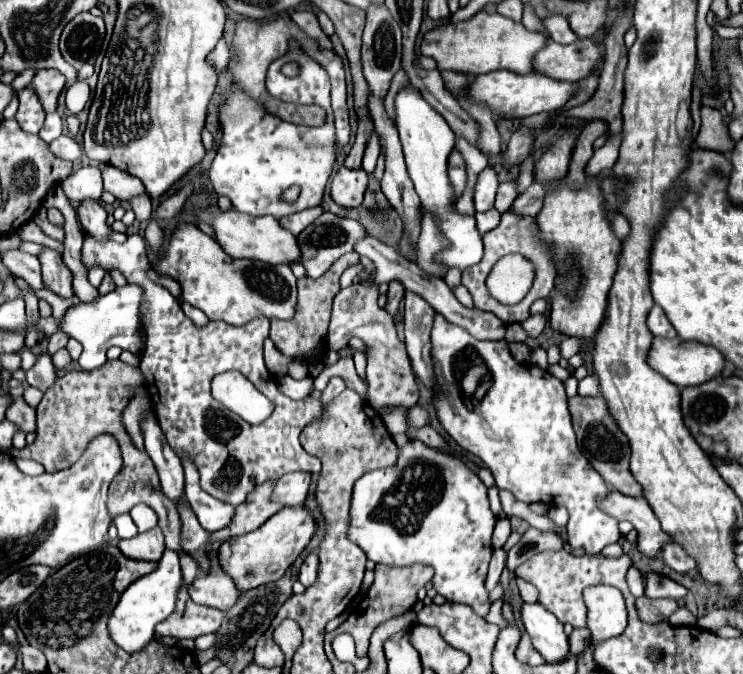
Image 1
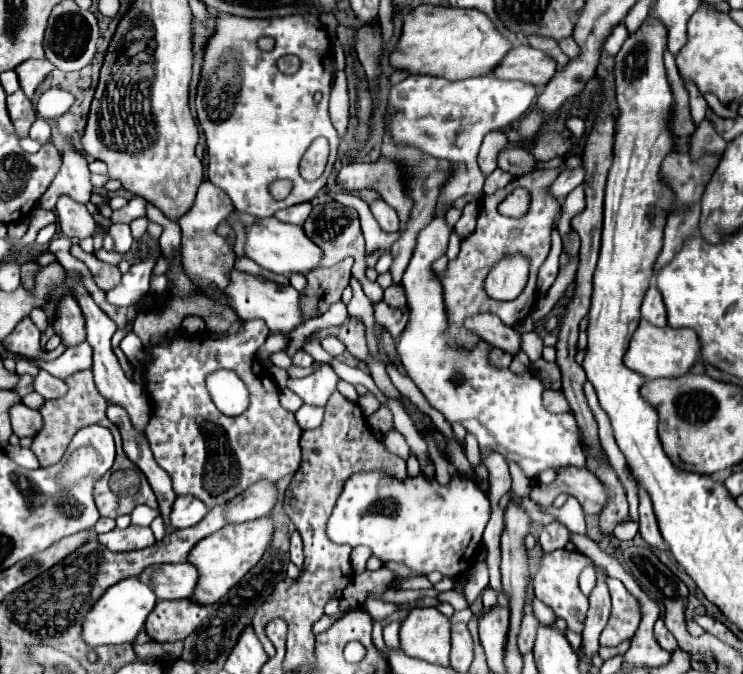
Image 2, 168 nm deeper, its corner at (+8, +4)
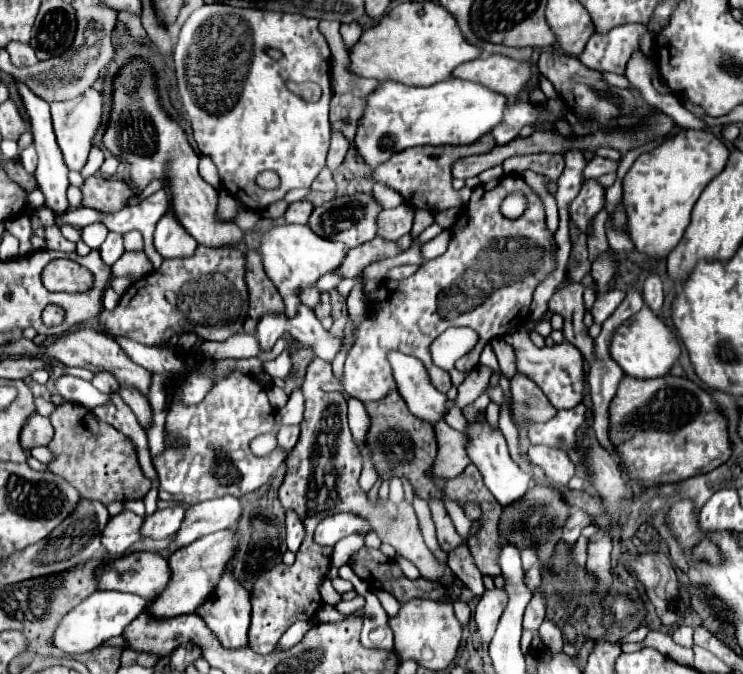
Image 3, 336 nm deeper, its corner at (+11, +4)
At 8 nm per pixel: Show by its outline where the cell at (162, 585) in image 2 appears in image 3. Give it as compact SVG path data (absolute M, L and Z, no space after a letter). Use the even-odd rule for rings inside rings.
M137 552L105 566L99 578L101 590L119 590L155 600L169 584L169 562L155 552Z

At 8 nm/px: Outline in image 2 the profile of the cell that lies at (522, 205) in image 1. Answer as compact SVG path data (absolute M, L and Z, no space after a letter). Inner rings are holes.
M584 164L582 166L578 166L578 168L574 168L574 170L564 170L558 178L556 178L556 182L552 184L552 194L558 198L558 200L564 200L566 196L568 196L568 192L572 192L578 184L582 184L584 182L584 176L586 176L586 170L584 170Z

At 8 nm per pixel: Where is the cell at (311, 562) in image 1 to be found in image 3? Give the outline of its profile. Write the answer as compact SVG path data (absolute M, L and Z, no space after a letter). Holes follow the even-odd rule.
M287 512L287 548L291 552L297 552L301 546L301 540L305 536L305 528L299 522L295 512Z

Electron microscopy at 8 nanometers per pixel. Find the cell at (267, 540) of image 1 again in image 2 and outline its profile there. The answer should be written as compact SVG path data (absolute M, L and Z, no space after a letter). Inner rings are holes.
M266 516L266 518L252 520L252 522L236 524L236 526L228 524L220 528L220 532L214 532L212 536L206 536L200 542L196 542L192 552L188 552L188 562L200 574L192 600L202 606L208 606L220 600L252 566L256 566L256 562L264 554L264 548L268 548L272 540L272 530L274 530L274 524Z

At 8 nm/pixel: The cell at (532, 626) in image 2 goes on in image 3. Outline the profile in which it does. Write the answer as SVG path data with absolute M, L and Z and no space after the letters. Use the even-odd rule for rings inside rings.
M533 592L533 598L525 610L523 630L529 630L531 634L535 634L539 630L543 618L545 618L545 598L541 596L541 592Z

